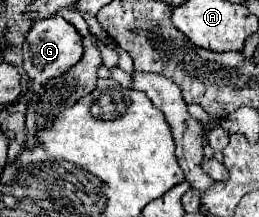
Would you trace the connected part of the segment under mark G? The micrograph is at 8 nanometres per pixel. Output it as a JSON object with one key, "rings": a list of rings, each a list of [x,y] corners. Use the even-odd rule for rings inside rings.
{"rings":[[[50,17],[32,25],[32,29],[26,35],[22,51],[24,51],[24,71],[32,81],[44,85],[48,79],[54,79],[56,75],[70,71],[84,55],[84,45],[82,35],[76,31],[72,23],[68,23],[62,17]]]}

